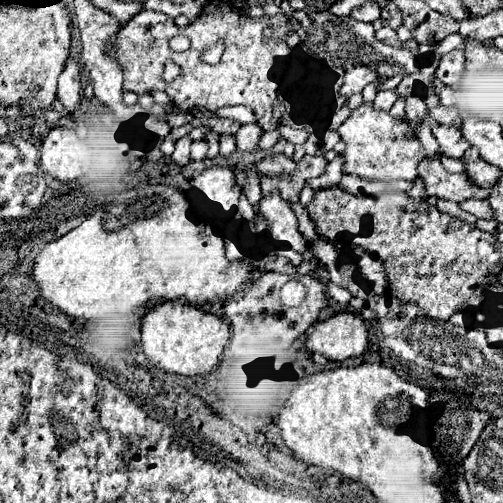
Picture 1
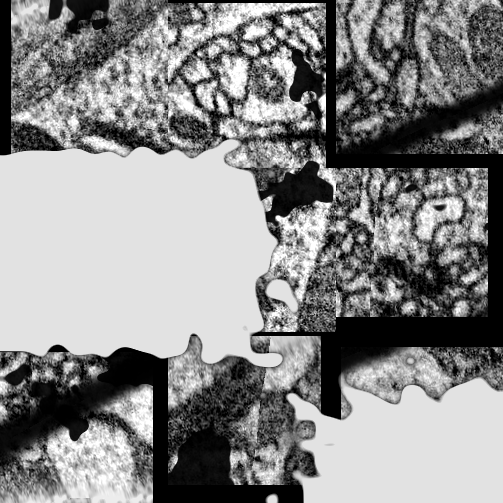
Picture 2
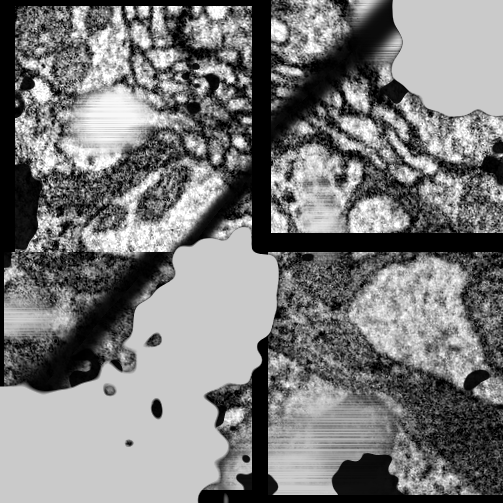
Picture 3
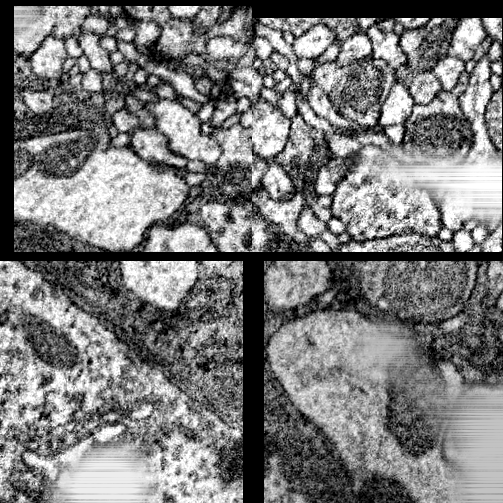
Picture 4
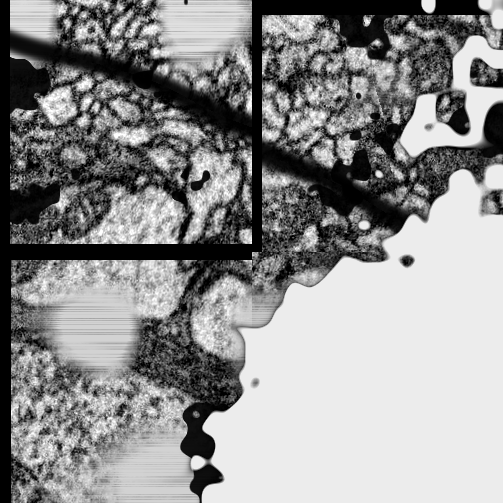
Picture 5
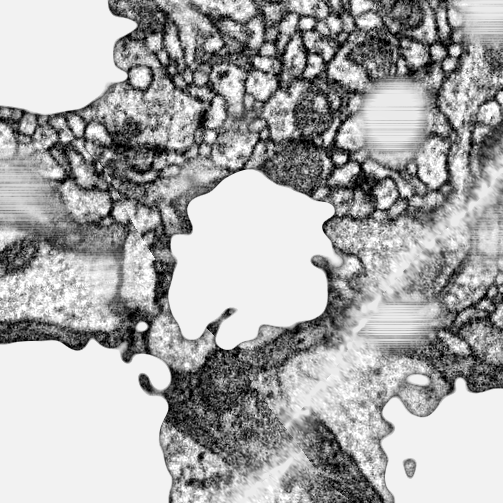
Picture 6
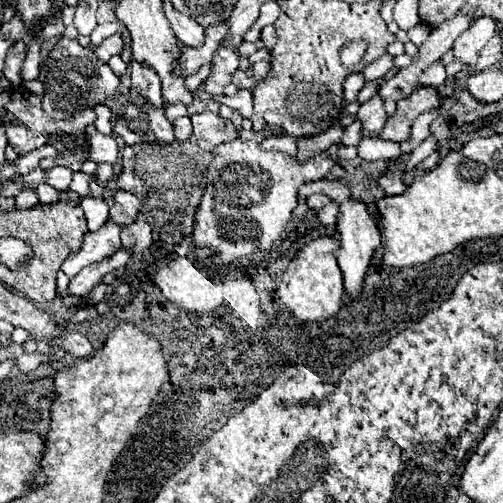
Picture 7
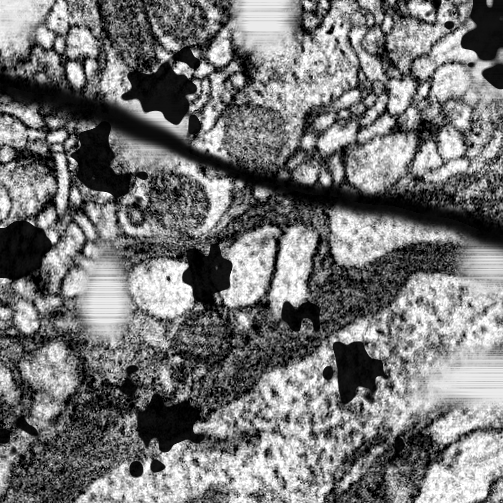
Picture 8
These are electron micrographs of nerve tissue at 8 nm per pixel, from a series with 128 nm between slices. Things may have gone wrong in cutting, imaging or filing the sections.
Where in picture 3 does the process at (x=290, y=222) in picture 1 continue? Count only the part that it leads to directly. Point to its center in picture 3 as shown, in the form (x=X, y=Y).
(x=354, y=125)

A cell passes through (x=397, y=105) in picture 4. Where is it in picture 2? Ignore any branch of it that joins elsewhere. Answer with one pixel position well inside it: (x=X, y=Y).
(x=232, y=71)

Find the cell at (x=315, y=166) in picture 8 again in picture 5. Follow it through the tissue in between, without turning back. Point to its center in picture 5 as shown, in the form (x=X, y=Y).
(x=130, y=112)

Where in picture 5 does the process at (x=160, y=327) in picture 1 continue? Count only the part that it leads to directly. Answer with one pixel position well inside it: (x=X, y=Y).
(x=228, y=321)

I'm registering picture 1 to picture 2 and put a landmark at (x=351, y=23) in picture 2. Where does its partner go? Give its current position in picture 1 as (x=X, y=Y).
(x=134, y=57)

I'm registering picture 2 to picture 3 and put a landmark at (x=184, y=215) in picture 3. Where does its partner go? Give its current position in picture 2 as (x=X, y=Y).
(x=365, y=375)

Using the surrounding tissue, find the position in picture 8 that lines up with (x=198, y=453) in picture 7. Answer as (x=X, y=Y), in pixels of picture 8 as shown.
(x=126, y=455)

